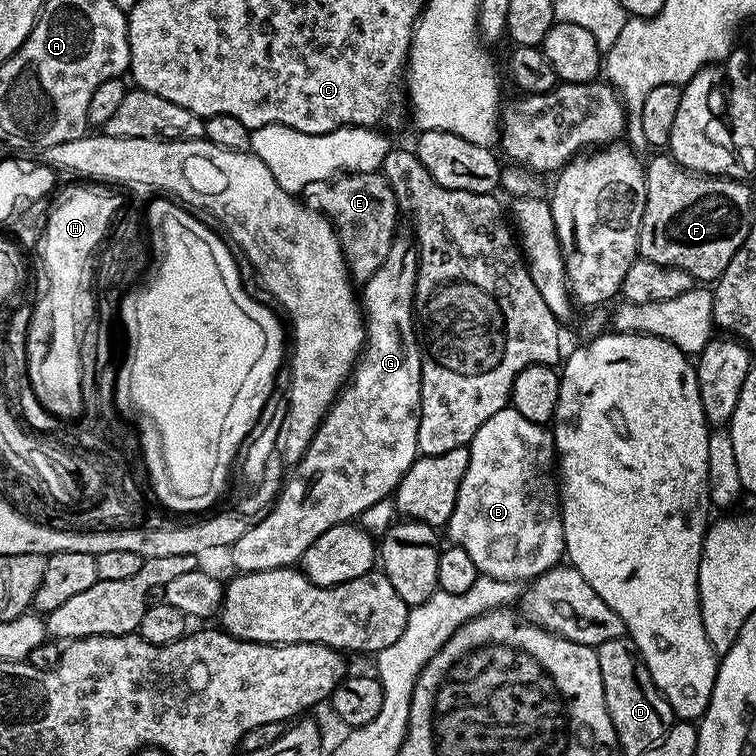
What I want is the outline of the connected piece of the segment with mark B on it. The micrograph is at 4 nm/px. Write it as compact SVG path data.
M510 406L498 410L498 414L494 414L494 418L490 418L486 422L482 422L482 426L478 430L478 434L474 434L471 444L467 445L470 454L470 462L466 466L466 474L462 478L462 486L458 486L458 502L454 502L454 514L450 514L446 525L446 533L455 547L466 550L466 554L470 554L477 573L485 576L492 576L496 580L507 580L515 582L515 580L524 580L523 582L531 582L536 577L548 572L551 568L557 567L565 559L564 550L564 519L560 516L560 494L558 491L558 476L554 471L554 465L557 463L556 446L554 437L545 425L535 424L526 418L522 418L522 414L518 414L518 410L514 410Z

